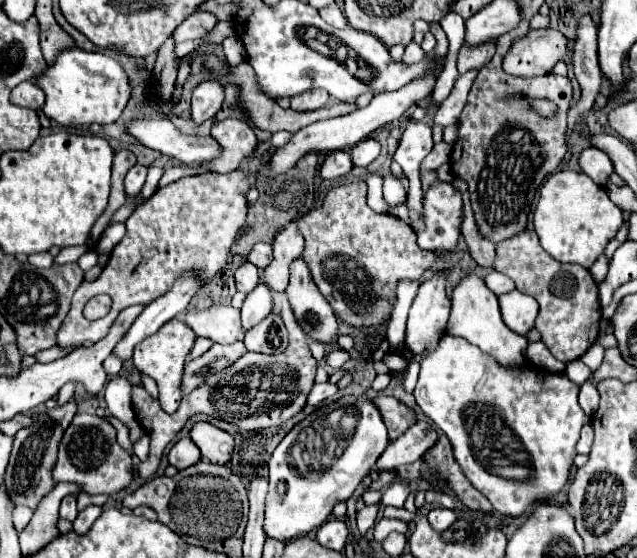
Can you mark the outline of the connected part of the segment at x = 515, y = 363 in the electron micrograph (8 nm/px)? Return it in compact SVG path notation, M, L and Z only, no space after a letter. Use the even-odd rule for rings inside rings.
M467 275L453 291L453 305L451 305L451 317L447 323L447 333L457 335L467 339L469 343L477 345L483 353L491 355L499 365L511 369L511 371L521 371L527 365L527 339L523 335L517 335L511 331L499 313L499 303L497 295L487 289L483 279L477 275Z

